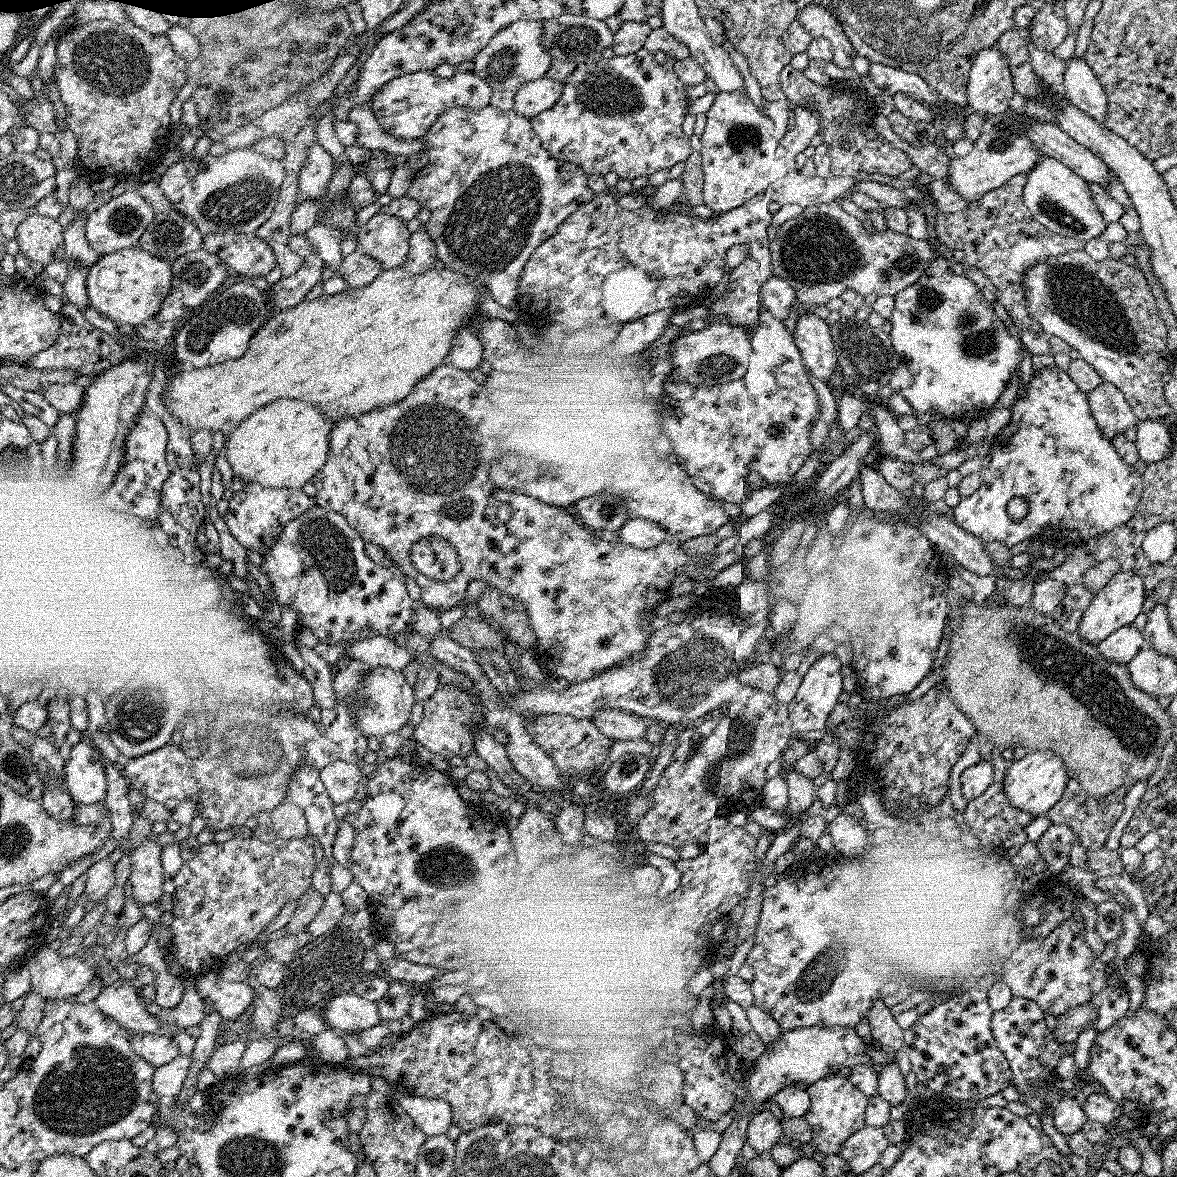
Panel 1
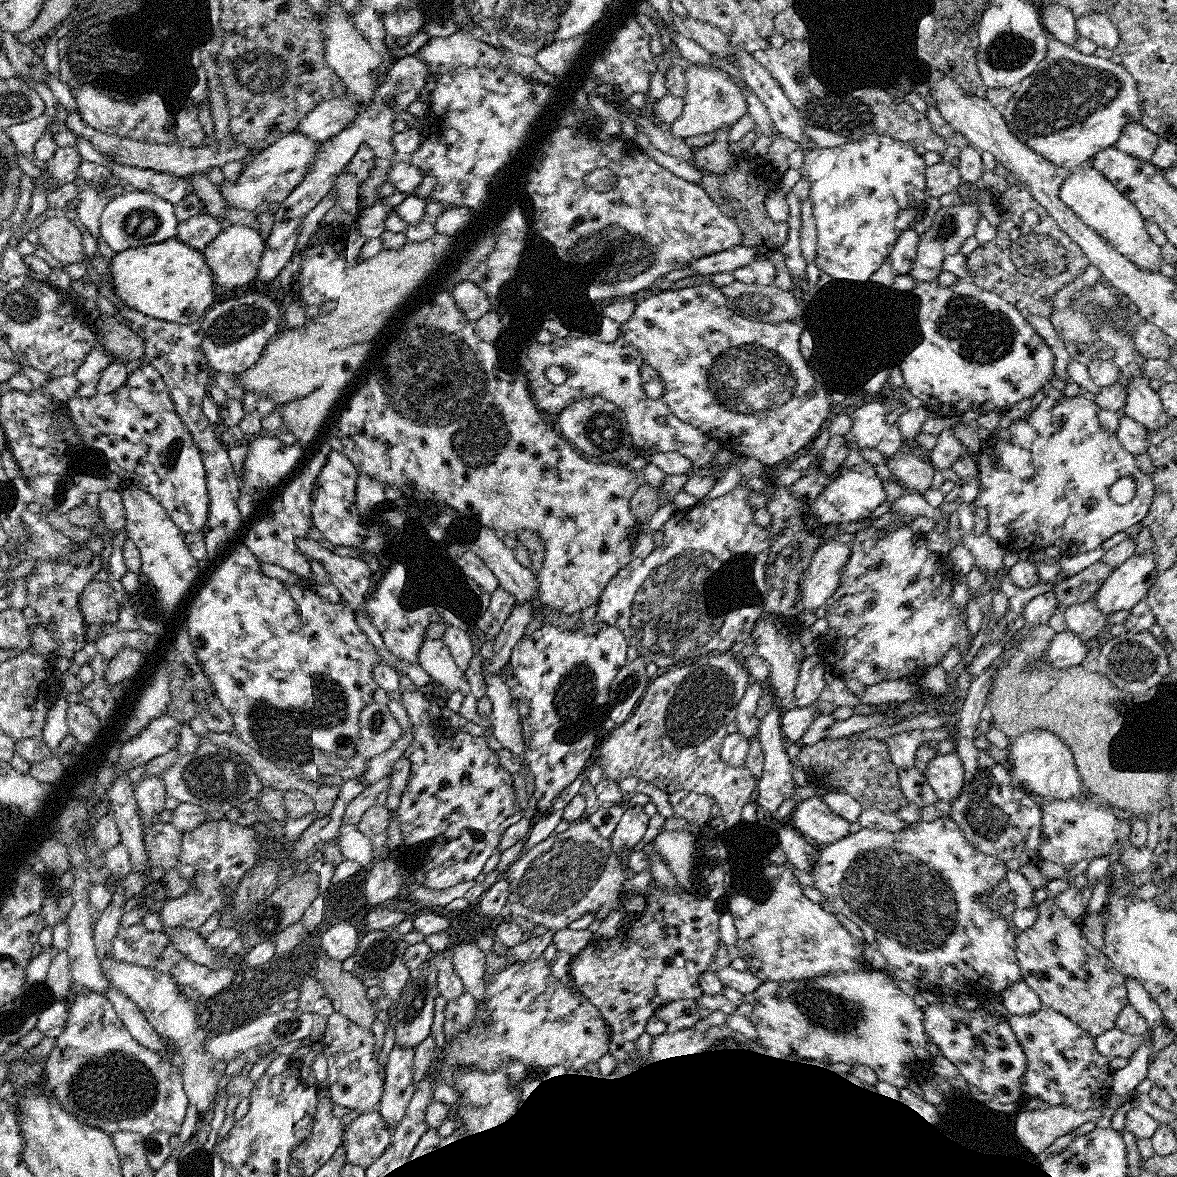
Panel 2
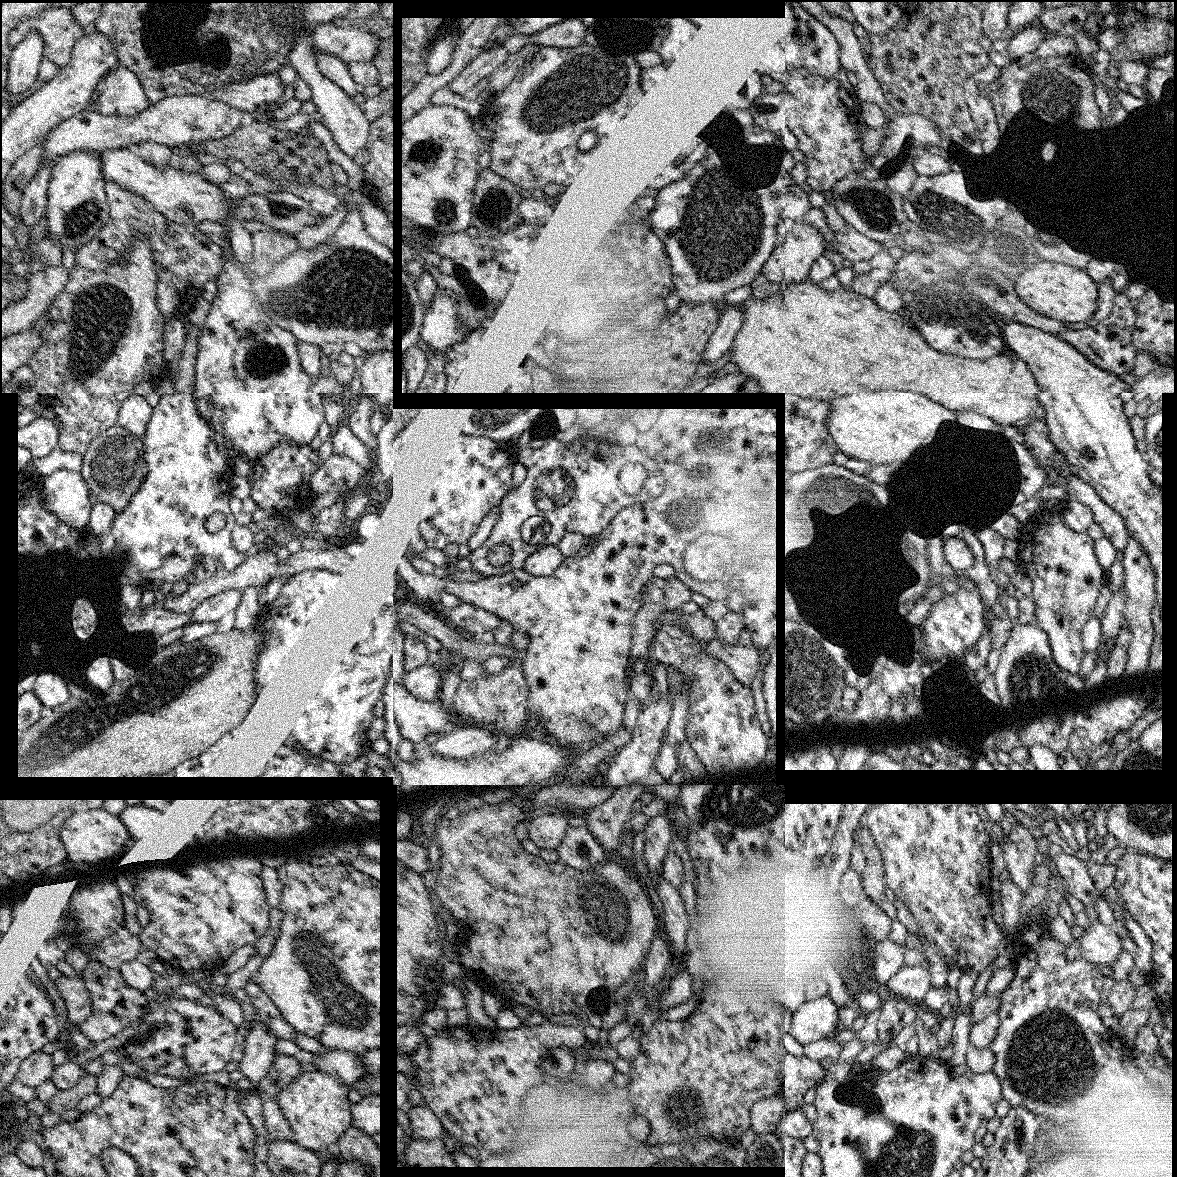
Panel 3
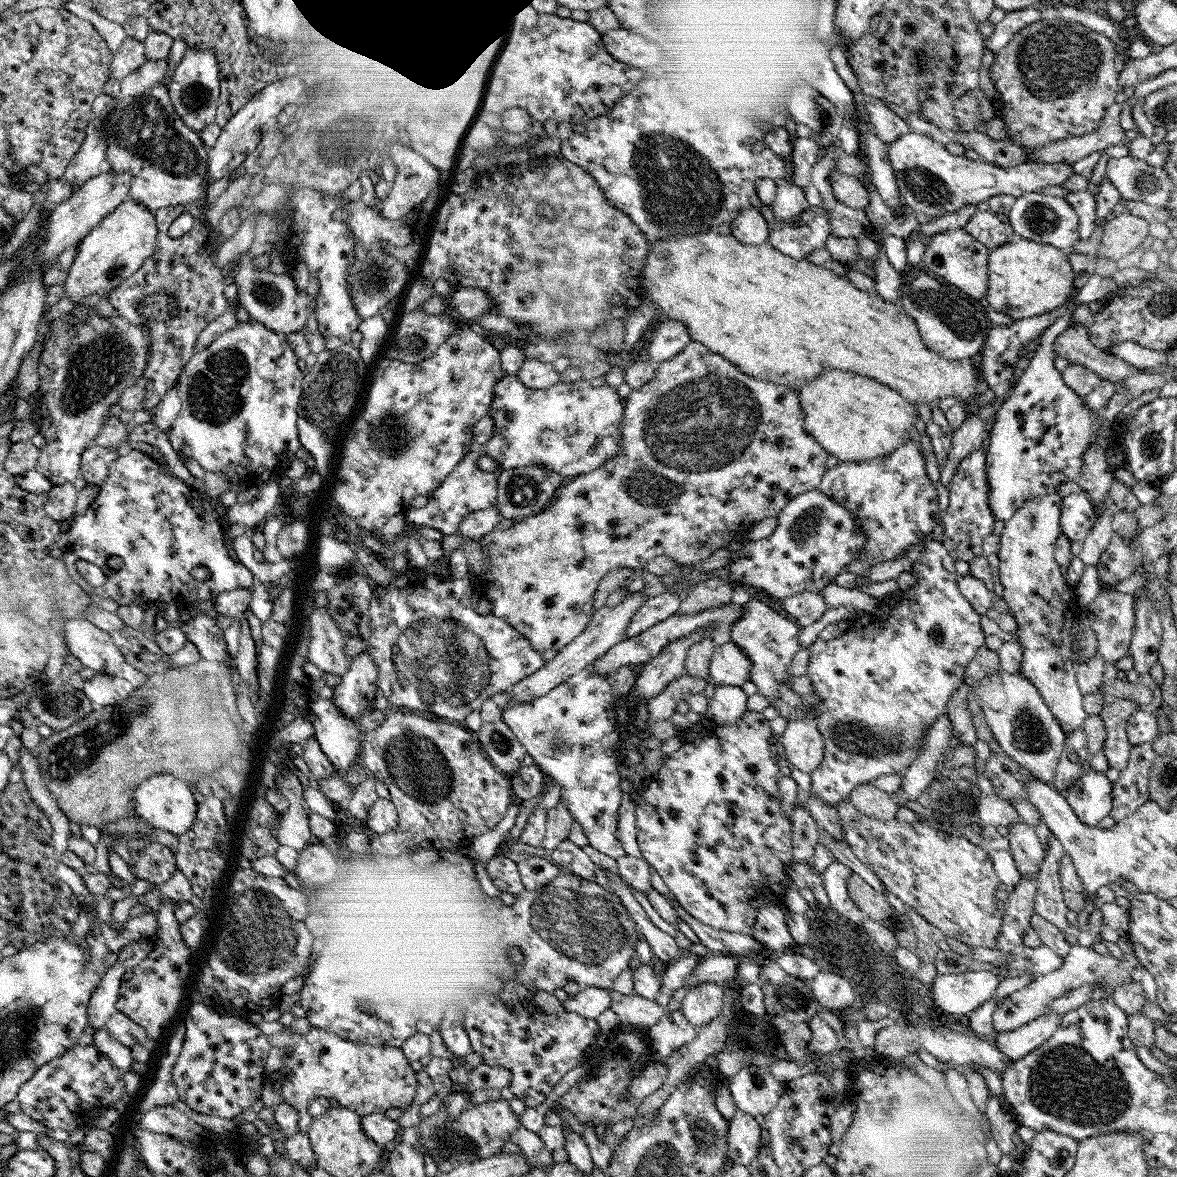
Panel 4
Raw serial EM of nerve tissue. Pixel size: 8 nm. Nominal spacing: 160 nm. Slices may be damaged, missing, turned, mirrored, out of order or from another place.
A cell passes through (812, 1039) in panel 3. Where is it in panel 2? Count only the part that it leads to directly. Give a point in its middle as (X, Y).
(340, 940)

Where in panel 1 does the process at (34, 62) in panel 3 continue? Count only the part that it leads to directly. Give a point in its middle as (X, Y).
(1082, 88)

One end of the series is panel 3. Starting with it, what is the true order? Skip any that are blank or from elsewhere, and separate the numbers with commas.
3, 1, 4, 2

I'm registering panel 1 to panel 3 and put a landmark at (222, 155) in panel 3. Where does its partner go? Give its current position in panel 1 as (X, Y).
(913, 138)

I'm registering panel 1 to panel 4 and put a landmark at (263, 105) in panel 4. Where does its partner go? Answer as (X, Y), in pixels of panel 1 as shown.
(924, 92)

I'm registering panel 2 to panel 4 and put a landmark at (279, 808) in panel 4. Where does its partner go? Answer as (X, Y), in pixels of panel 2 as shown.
(846, 759)

